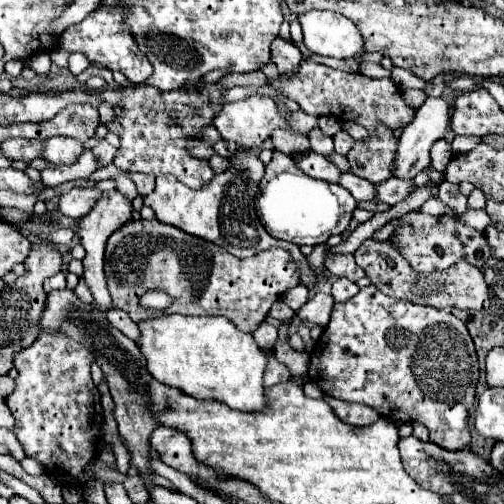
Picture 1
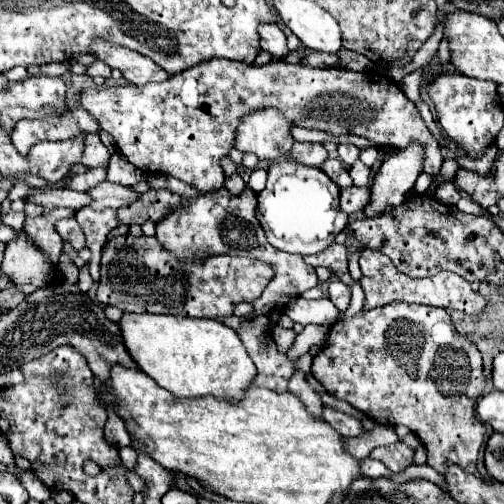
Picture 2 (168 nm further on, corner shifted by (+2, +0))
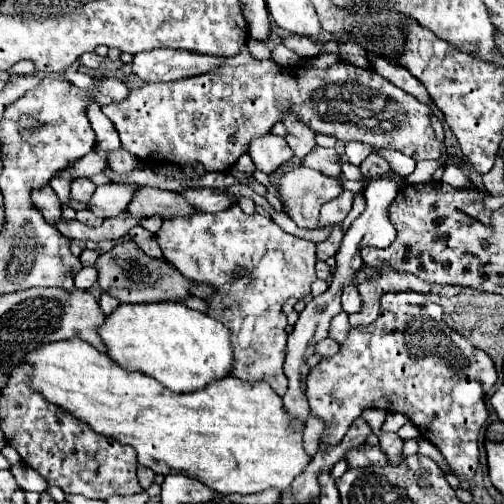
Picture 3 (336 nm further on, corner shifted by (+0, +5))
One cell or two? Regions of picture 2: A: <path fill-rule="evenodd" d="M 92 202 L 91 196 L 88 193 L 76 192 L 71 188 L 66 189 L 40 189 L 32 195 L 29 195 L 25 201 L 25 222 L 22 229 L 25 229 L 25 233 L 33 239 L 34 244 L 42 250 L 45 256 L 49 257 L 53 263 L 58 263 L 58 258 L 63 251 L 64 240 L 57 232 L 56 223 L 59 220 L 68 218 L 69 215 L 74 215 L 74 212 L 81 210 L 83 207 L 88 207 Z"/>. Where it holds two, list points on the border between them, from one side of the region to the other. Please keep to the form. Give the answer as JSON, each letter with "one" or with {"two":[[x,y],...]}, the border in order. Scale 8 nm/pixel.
{"A":{"two":[[26,201],[35,201],[48,208],[64,207],[74,211]]}}

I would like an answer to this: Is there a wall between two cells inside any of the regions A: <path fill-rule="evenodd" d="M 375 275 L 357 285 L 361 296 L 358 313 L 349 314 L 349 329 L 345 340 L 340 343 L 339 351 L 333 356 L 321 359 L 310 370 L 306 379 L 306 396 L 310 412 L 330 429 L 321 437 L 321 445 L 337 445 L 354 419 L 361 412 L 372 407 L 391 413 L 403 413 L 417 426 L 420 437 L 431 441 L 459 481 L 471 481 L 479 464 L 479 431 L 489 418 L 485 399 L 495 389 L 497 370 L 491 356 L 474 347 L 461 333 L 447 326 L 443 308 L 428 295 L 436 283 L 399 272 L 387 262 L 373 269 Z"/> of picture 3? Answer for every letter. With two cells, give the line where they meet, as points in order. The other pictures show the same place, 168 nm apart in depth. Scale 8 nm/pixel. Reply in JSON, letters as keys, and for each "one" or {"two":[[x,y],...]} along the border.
{"A":{"two":[[427,296],[414,290],[386,292],[379,300],[379,313],[375,320],[351,327]]}}

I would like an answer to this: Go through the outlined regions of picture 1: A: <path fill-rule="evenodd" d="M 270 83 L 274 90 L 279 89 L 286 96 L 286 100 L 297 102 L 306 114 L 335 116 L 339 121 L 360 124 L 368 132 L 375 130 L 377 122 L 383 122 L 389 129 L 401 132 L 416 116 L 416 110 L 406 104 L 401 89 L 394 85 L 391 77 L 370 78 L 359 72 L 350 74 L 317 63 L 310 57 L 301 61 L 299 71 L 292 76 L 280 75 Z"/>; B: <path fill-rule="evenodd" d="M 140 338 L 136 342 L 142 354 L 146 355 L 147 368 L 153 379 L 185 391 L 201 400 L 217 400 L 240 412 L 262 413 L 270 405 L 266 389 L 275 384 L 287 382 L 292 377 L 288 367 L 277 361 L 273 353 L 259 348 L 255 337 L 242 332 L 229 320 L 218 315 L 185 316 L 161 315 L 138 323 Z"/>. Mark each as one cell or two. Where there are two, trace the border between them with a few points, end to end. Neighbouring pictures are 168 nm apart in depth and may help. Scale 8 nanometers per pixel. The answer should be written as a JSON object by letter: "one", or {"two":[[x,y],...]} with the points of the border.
{"A":"one","B":{"two":[[268,353],[262,382],[266,388]]}}

